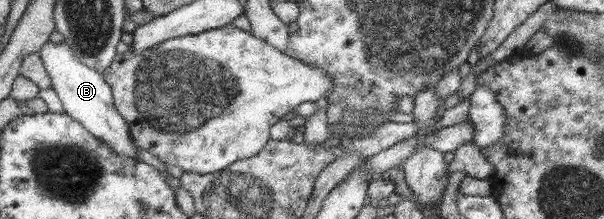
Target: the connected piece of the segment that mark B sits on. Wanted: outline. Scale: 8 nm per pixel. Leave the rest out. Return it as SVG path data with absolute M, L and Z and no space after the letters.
M49 40L42 46L39 54L46 73L52 78L53 89L62 102L66 115L78 120L94 137L110 144L115 152L138 160L130 139L129 124L114 105L113 88L105 80L104 75L80 61L71 45L64 40L60 43Z

